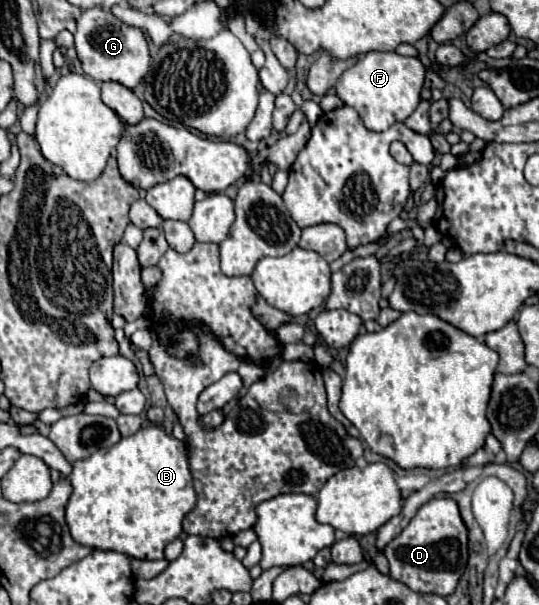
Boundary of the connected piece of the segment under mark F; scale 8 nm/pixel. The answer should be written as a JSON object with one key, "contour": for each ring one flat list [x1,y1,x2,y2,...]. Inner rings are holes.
{"contour":[[369,51,365,53,351,69,347,69,341,79,335,85,335,95,343,101,343,105,353,107,359,115,361,121,365,123,367,129,371,131,387,131,393,123,405,121,419,105,421,89,425,81,425,67,417,57,403,57,399,53,381,53,381,51]]}

